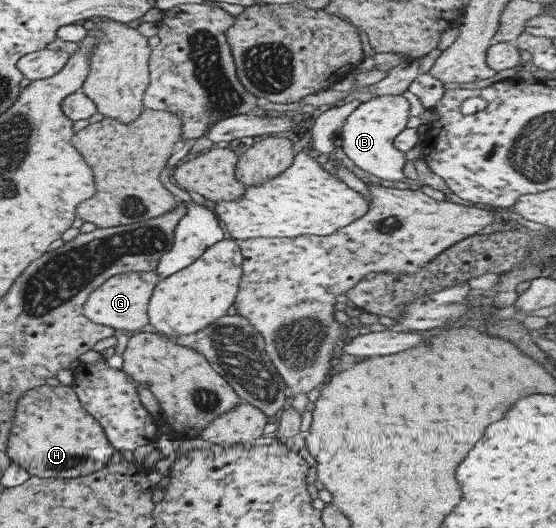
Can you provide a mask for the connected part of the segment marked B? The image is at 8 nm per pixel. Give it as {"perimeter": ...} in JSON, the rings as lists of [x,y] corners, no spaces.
{"perimeter":[[[401,94],[379,95],[359,105],[346,117],[339,130],[342,138],[342,150],[347,158],[358,166],[376,176],[384,184],[401,187],[405,155],[393,147],[393,140],[401,130],[405,130],[409,118],[409,103]]]}

